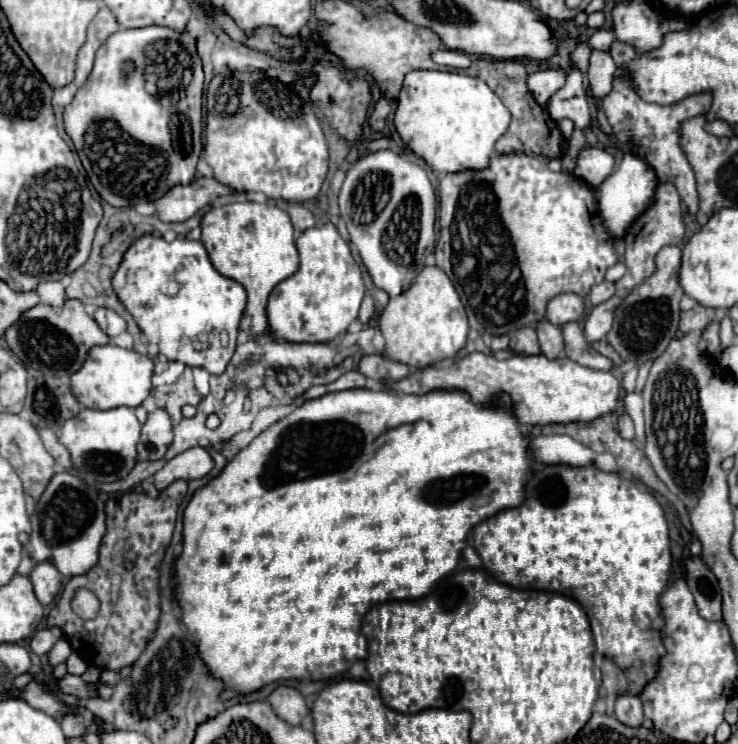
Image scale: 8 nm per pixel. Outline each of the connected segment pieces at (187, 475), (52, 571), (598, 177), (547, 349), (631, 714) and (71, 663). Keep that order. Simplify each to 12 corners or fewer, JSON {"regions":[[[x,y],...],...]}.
{"regions":[[[205,447],[175,455],[155,473],[163,491],[177,479],[201,479],[215,463]],[[37,563],[29,579],[41,605],[61,589],[61,573],[53,563]],[[597,147],[581,149],[575,175],[599,187],[613,171],[613,157]],[[547,319],[537,323],[541,353],[557,359],[563,351],[561,329]],[[621,695],[615,717],[627,727],[643,723],[641,699]],[[77,653],[67,659],[67,671],[71,675],[83,675],[87,669]]]}

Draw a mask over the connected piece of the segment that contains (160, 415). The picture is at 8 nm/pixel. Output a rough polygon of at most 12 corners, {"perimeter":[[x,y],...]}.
{"perimeter":[[165,409],[147,415],[137,445],[139,461],[163,459],[173,441]]}

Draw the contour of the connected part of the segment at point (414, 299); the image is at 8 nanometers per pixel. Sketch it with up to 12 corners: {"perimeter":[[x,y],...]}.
{"perimeter":[[441,267],[383,309],[387,357],[419,369],[455,357],[469,323]]}

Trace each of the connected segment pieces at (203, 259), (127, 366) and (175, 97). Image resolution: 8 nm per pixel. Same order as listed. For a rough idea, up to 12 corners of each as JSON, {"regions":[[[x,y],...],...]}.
{"regions":[[[141,235],[113,291],[169,361],[221,375],[247,293],[201,241]],[[107,343],[71,375],[87,409],[137,407],[153,361]],[[189,31],[107,37],[65,131],[113,207],[195,177]]]}

